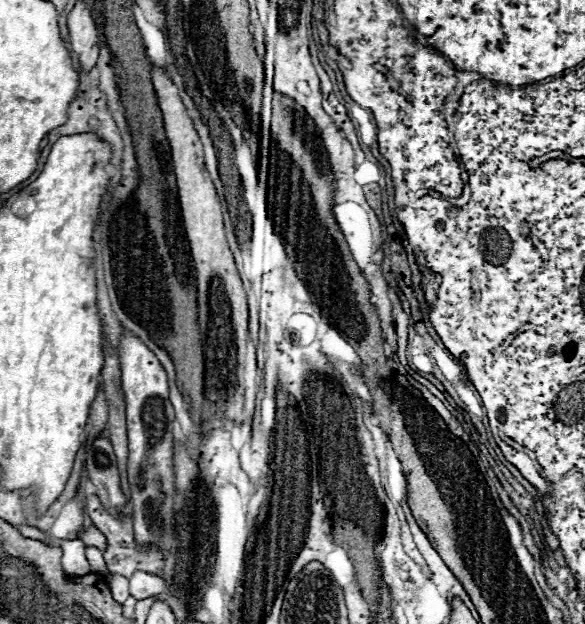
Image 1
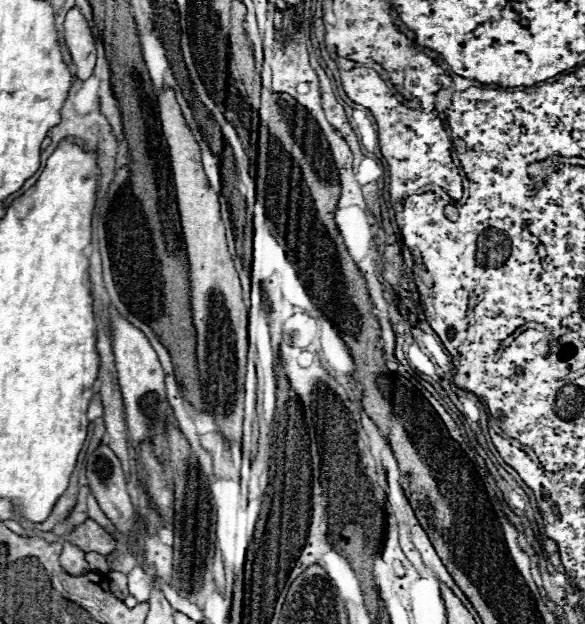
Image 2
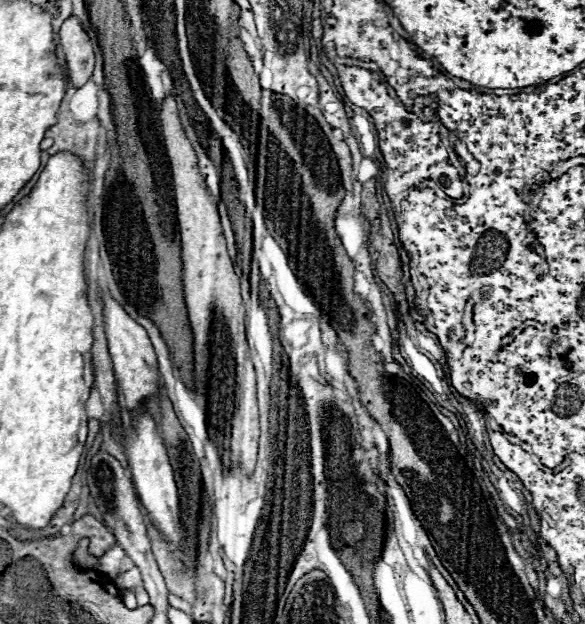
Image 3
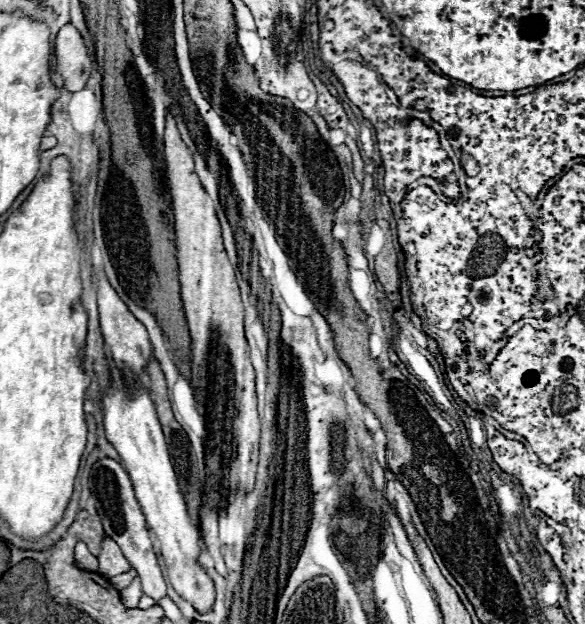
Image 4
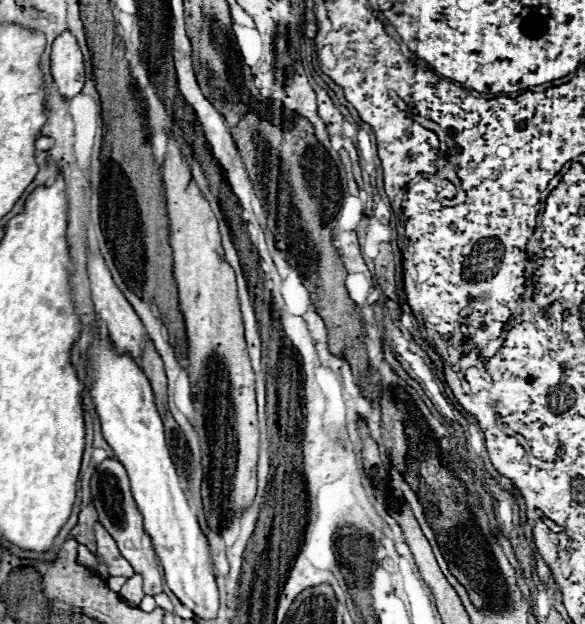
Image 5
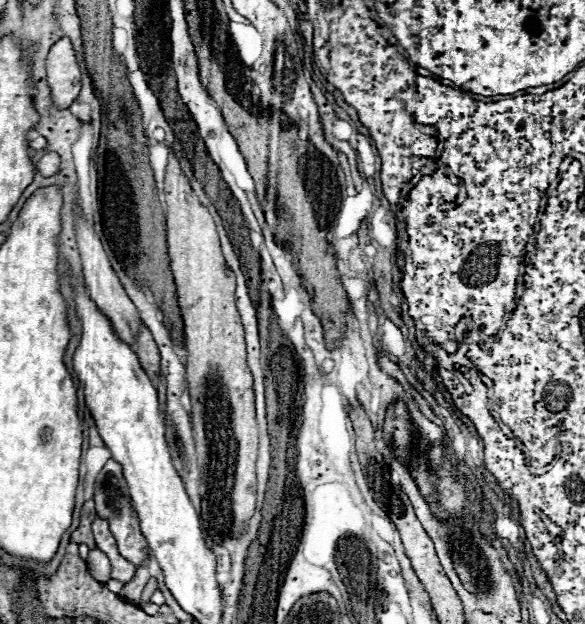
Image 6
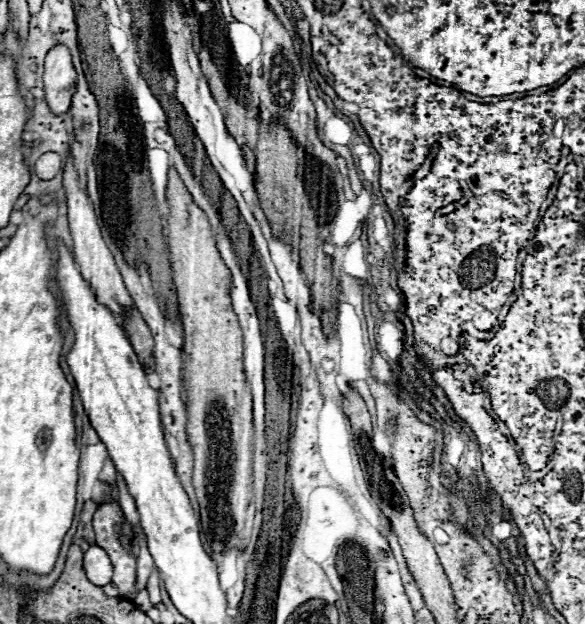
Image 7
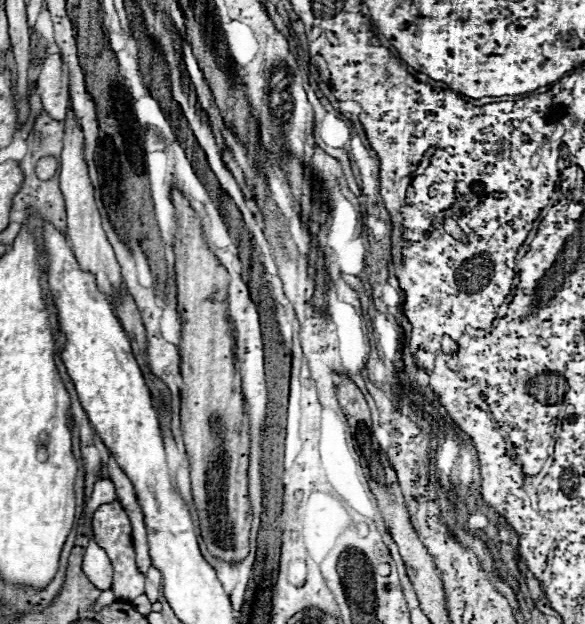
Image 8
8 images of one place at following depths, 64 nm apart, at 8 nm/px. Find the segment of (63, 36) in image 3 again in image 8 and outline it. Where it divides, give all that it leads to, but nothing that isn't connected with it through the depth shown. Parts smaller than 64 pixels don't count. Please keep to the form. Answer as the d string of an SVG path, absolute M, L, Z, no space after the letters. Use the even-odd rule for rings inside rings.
M50 54L46 58L36 84L42 96L44 112L52 120L62 122L66 118L66 106L68 106L68 70L62 62L62 54Z

